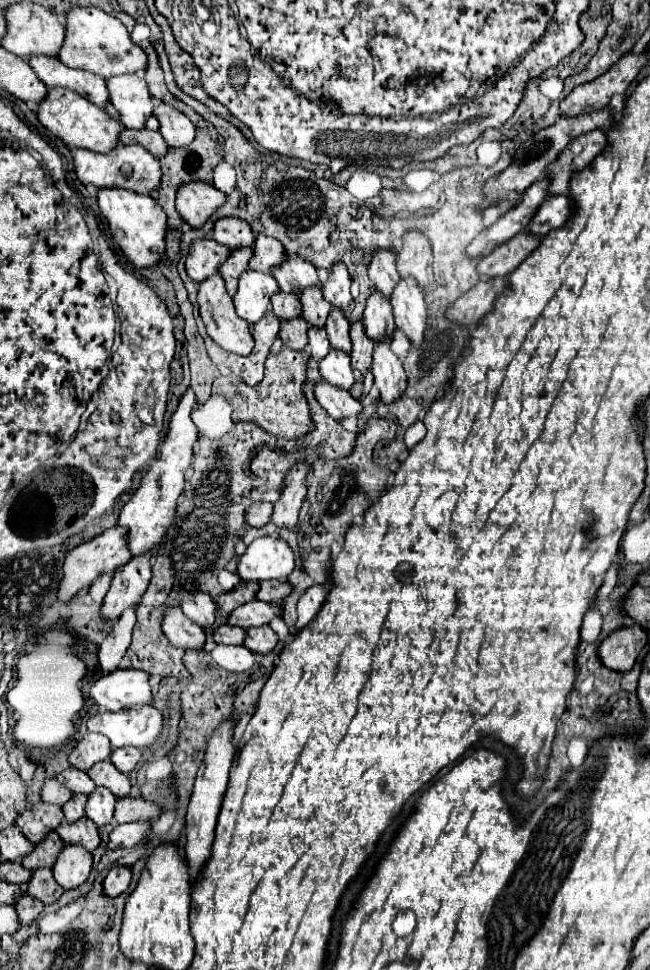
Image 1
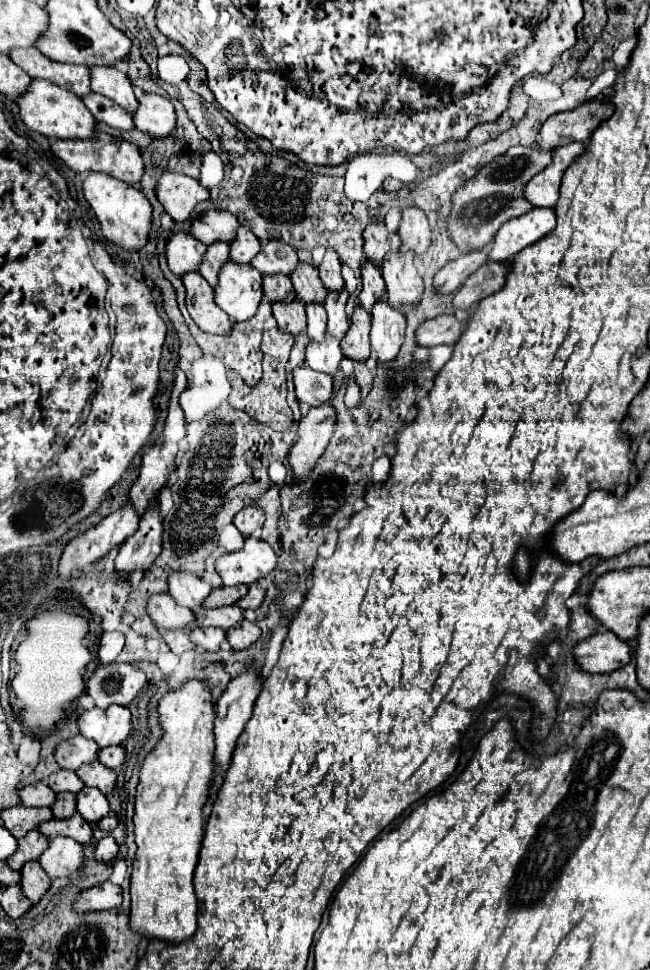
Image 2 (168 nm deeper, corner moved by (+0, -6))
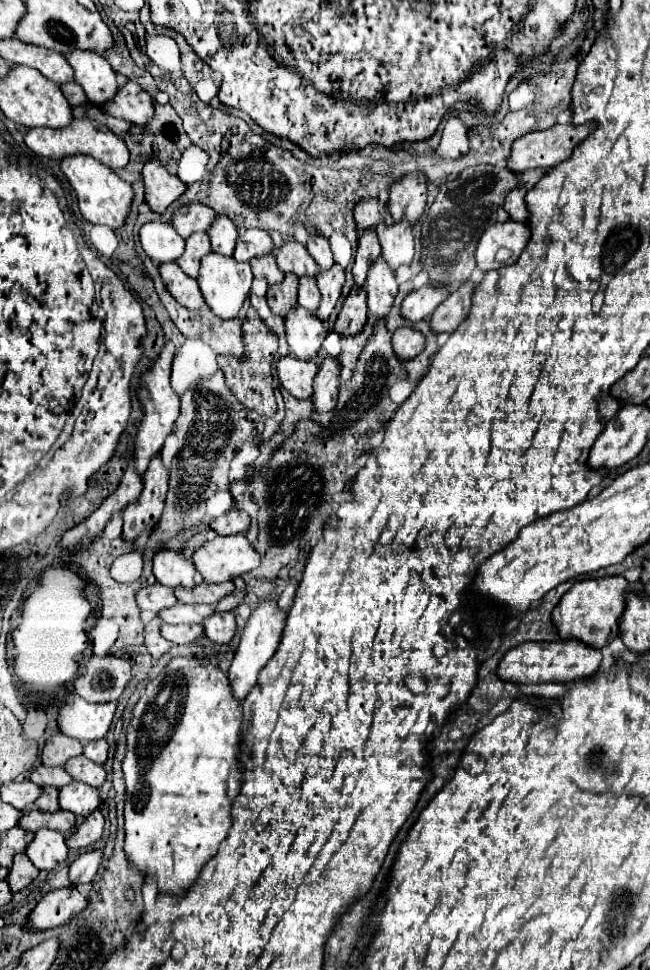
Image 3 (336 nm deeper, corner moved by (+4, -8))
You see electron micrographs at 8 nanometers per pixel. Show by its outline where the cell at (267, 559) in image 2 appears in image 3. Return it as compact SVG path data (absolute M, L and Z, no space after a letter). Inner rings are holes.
M228 535L206 541L194 553L194 565L206 583L224 583L258 569L260 555L248 543L246 535Z

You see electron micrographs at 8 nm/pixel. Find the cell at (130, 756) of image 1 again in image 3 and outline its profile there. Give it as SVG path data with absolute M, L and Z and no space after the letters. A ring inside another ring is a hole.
M98 739L98 741L84 745L84 755L94 763L104 765L106 759L108 759L108 749L110 749L110 745L106 743L106 739Z

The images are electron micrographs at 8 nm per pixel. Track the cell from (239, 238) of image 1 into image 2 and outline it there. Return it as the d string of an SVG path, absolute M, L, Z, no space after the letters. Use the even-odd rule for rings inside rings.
M210 209L202 217L192 221L190 231L192 231L192 235L198 241L202 241L202 243L214 243L216 239L230 241L232 235L236 235L236 227L238 225L240 223L238 223L238 219L232 213Z

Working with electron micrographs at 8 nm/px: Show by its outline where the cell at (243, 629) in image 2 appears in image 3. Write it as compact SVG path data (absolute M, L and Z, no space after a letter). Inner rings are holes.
M214 613L204 621L204 633L210 641L218 645L228 645L236 633L236 615L234 613Z

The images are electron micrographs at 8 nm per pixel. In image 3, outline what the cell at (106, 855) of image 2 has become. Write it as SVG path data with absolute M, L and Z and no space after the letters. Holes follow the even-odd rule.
M92 849L92 851L80 853L70 865L70 879L72 879L72 883L76 887L90 883L94 879L94 875L98 873L100 865L102 865L102 857L104 857L102 849Z

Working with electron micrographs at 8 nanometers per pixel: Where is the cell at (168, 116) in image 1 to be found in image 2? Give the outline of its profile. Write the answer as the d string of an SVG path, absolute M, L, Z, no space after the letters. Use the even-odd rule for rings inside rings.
M144 93L138 99L138 109L132 115L136 129L152 137L164 137L176 127L176 113L172 103L156 93Z

